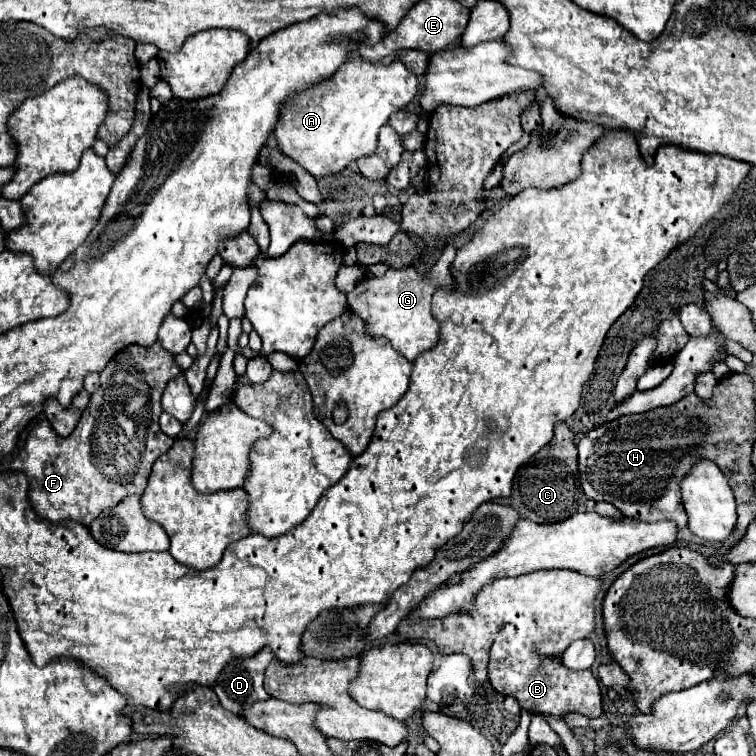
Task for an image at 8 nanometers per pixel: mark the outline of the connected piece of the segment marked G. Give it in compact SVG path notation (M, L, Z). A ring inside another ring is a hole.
M447 244L443 256L433 266L431 276L423 278L413 266L403 270L387 270L381 278L365 278L347 294L347 304L365 322L365 332L371 338L387 338L391 346L413 362L421 352L431 350L439 342L439 322L431 316L431 296L439 286L449 286L449 266L455 258L457 246ZM445 262L445 264L443 264Z

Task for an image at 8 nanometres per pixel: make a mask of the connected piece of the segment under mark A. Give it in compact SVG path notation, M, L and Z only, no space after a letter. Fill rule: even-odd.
M363 58L349 60L337 68L337 72L311 88L287 98L283 106L279 106L279 120L273 130L277 138L277 146L283 156L295 160L301 168L305 168L313 178L323 178L341 172L351 162L369 156L377 148L377 134L383 124L387 124L389 116L397 110L403 110L419 92L419 80L415 74L407 72L401 62L393 60L389 64L373 64Z

